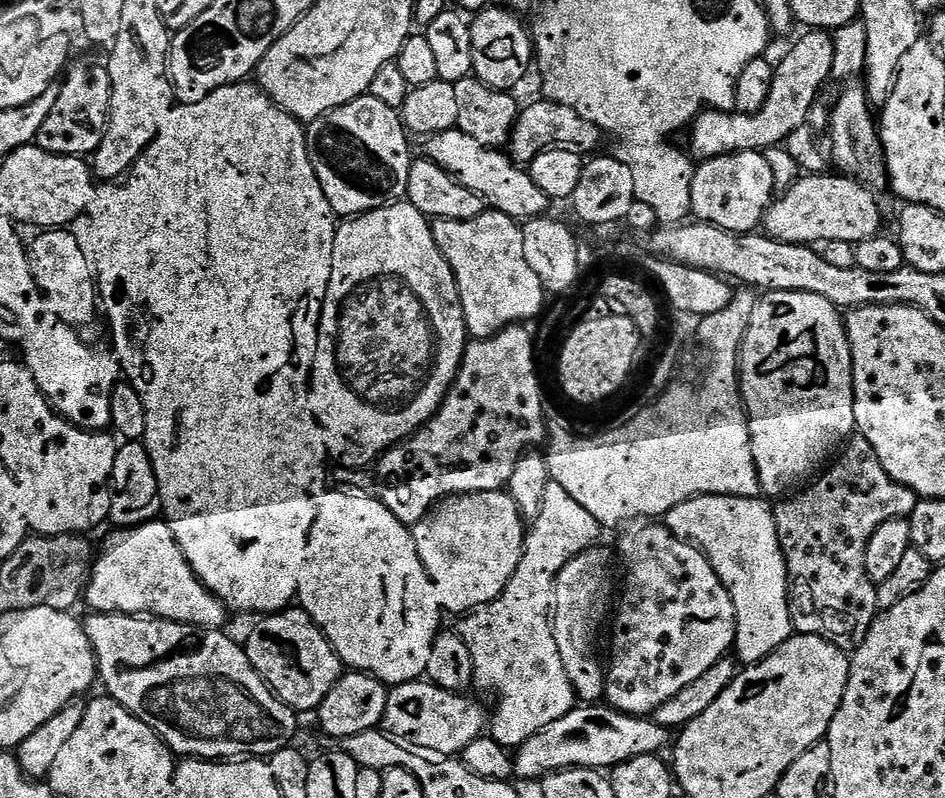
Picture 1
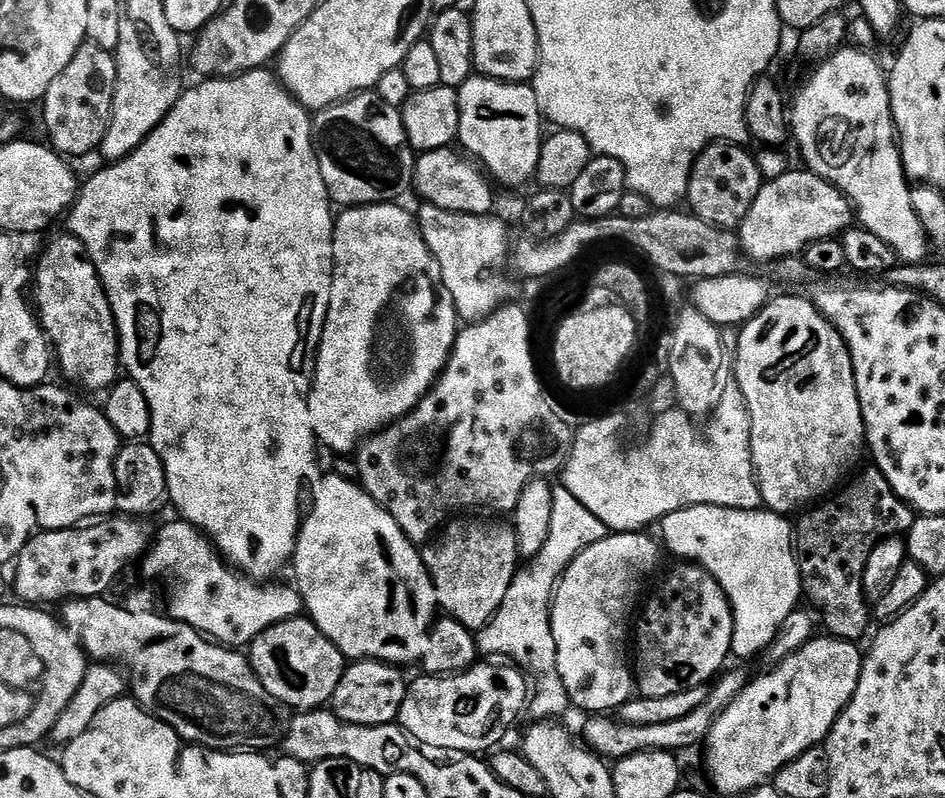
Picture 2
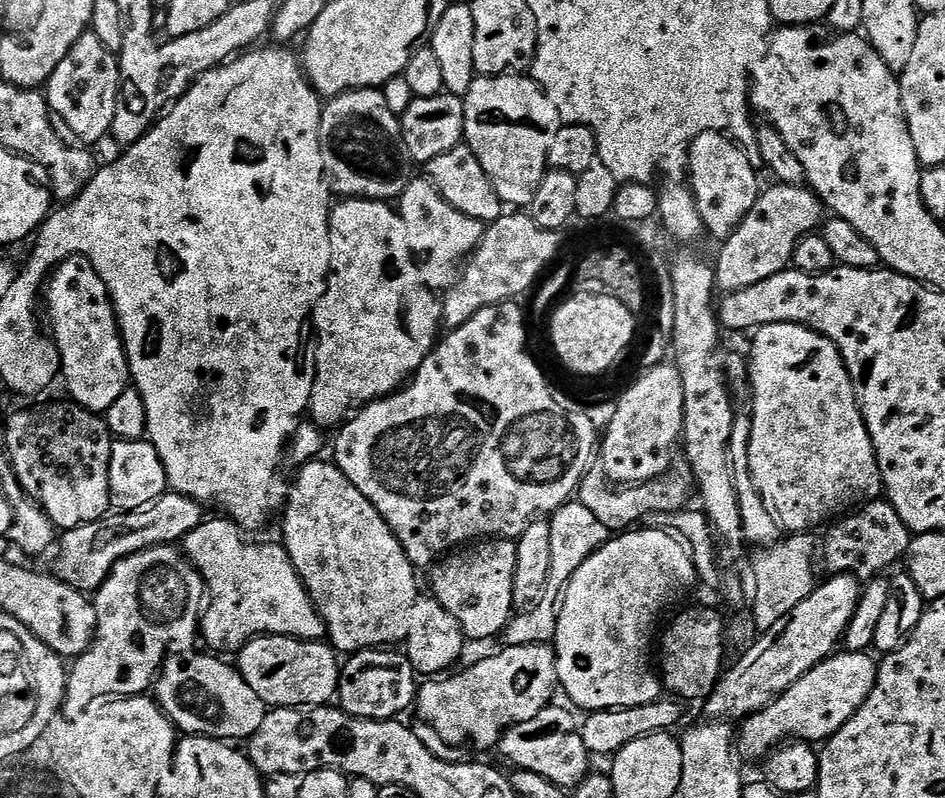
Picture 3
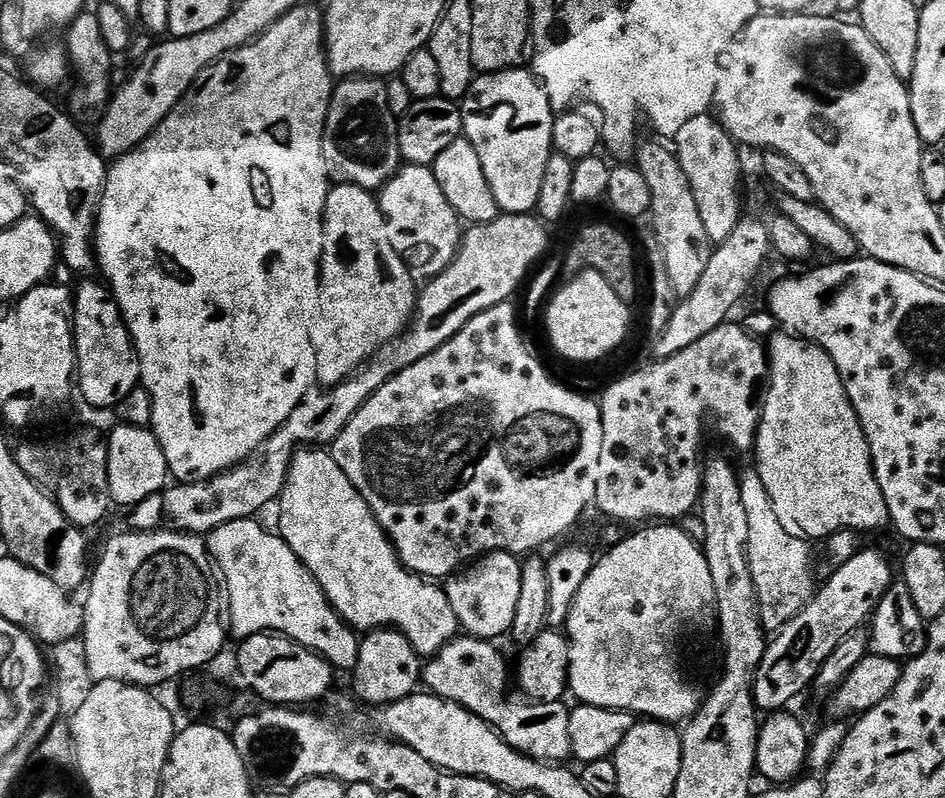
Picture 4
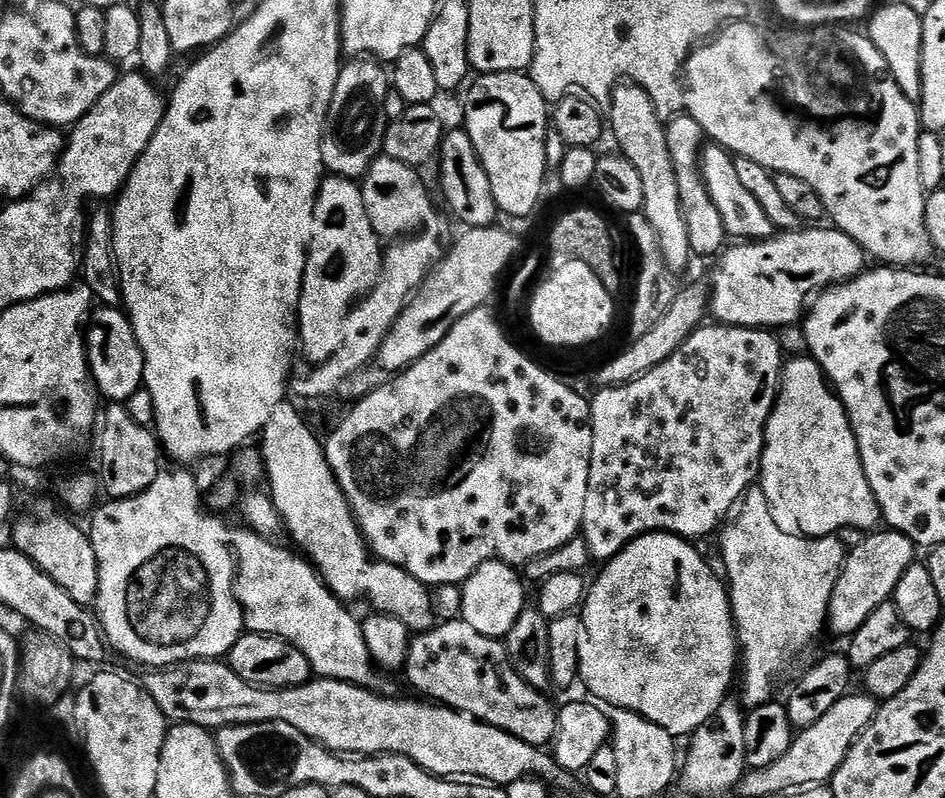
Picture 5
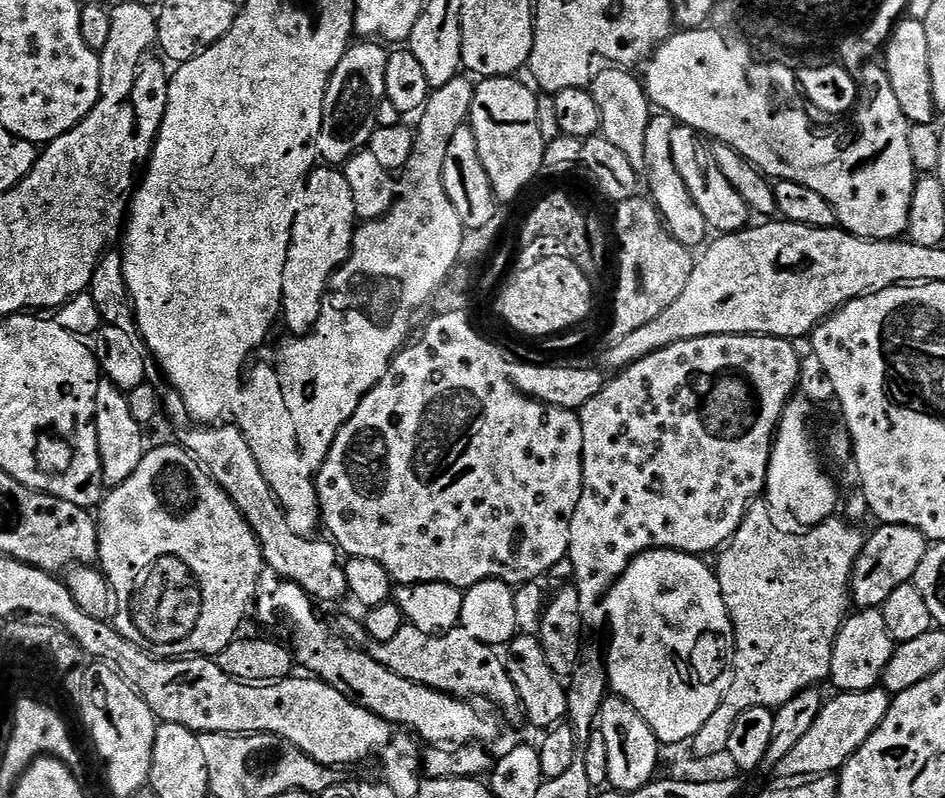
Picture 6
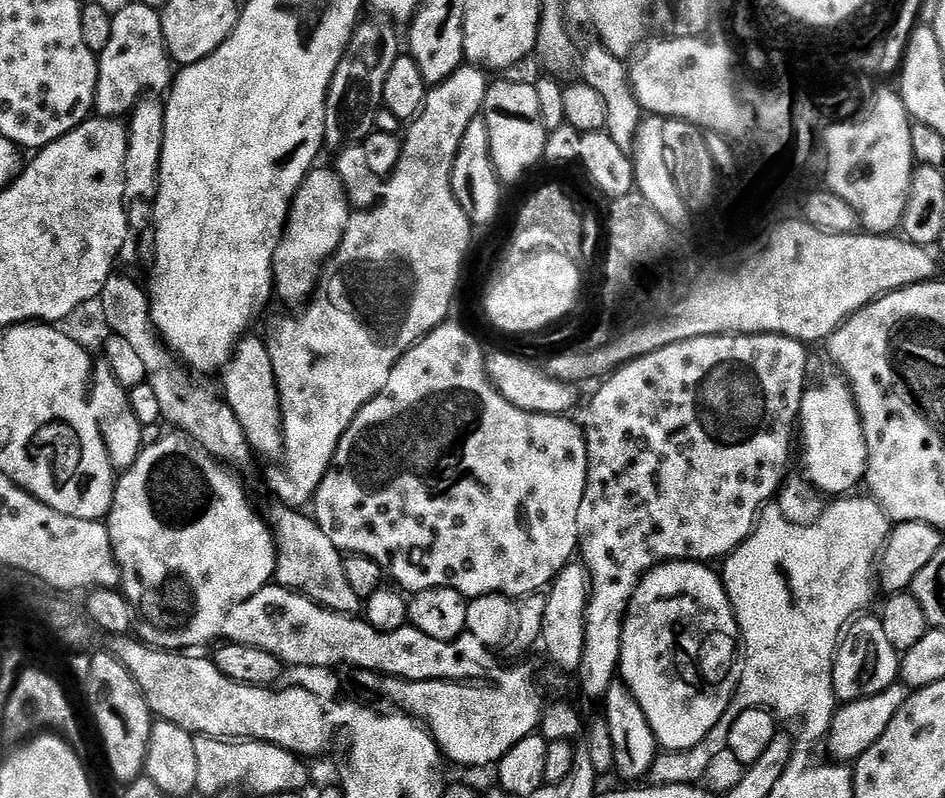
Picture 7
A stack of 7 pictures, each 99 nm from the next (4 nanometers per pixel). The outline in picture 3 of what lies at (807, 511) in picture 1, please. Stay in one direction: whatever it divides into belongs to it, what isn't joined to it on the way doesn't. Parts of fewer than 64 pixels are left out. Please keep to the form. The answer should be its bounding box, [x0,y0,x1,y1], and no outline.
[824,498,913,574]

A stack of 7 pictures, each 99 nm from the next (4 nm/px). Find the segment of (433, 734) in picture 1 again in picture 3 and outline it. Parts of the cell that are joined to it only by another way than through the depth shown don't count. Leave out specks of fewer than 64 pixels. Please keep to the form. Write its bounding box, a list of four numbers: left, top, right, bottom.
[414,644,560,749]

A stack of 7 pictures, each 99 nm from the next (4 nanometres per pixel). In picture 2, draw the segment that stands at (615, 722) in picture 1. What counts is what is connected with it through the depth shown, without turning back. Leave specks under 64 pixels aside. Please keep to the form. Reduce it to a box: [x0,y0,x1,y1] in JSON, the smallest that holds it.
[583,671,746,762]

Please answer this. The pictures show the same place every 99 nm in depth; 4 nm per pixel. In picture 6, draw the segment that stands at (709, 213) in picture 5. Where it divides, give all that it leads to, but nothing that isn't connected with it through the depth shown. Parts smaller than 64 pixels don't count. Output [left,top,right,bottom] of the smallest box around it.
[646,126,710,250]

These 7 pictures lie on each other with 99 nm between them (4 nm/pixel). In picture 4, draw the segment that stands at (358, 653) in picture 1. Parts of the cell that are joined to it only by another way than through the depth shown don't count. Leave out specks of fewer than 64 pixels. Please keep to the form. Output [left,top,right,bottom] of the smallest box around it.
[278,446,410,634]

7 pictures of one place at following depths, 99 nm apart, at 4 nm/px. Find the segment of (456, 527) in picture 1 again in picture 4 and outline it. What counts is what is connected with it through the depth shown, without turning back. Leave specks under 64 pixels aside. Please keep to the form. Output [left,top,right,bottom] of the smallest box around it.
[447,552,522,641]

